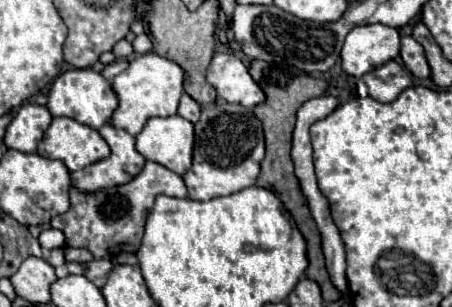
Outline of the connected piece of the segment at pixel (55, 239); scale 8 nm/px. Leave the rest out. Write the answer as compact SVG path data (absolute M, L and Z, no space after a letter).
M45 229L41 231L39 235L39 245L43 249L57 249L57 247L63 247L65 245L65 235L57 229Z

